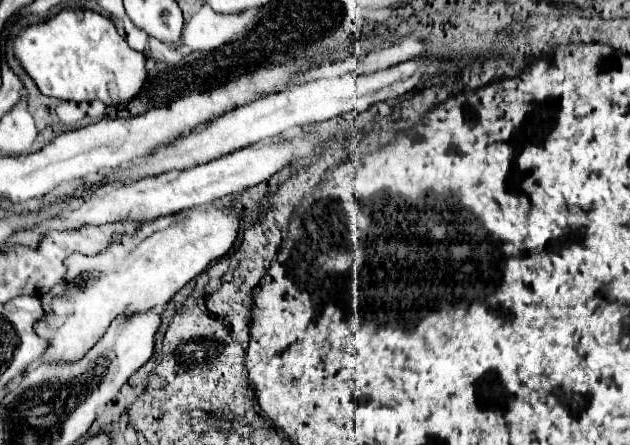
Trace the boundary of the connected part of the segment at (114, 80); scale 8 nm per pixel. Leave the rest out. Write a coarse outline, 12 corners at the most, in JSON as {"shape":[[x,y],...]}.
{"shape":[[98,12],[20,30],[14,56],[44,96],[116,106],[146,58]]}

